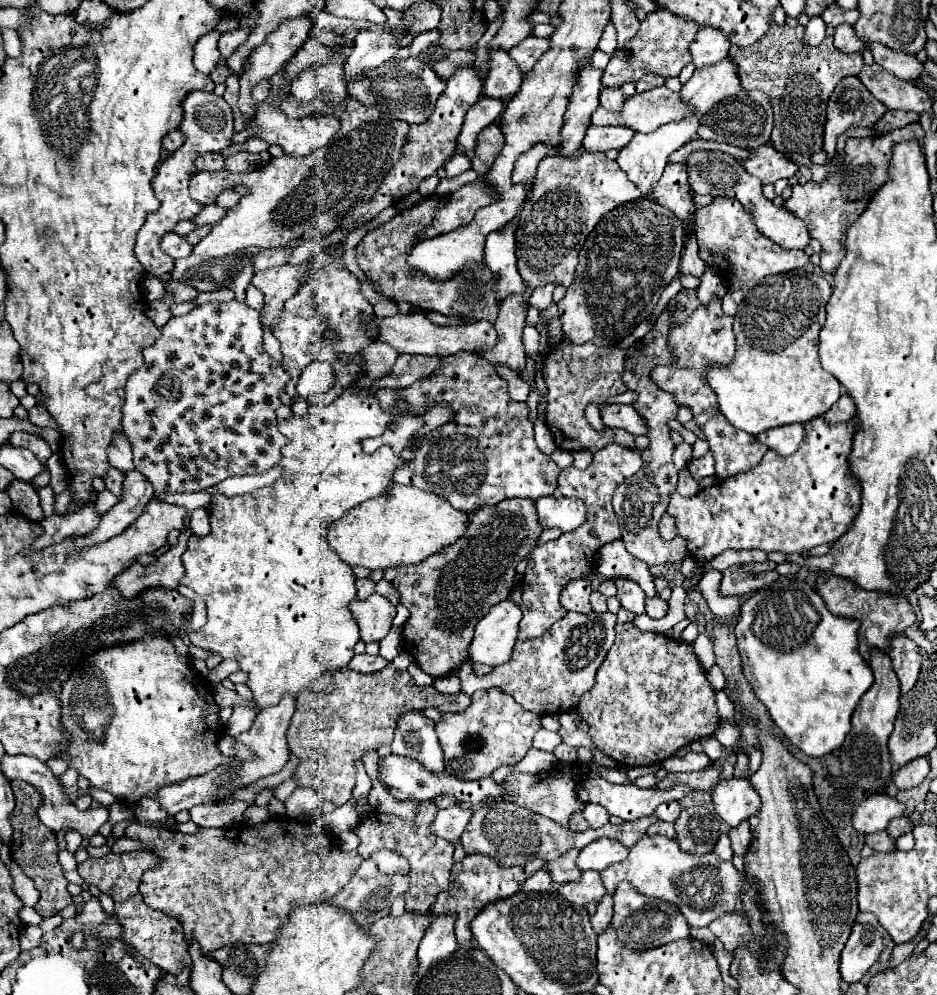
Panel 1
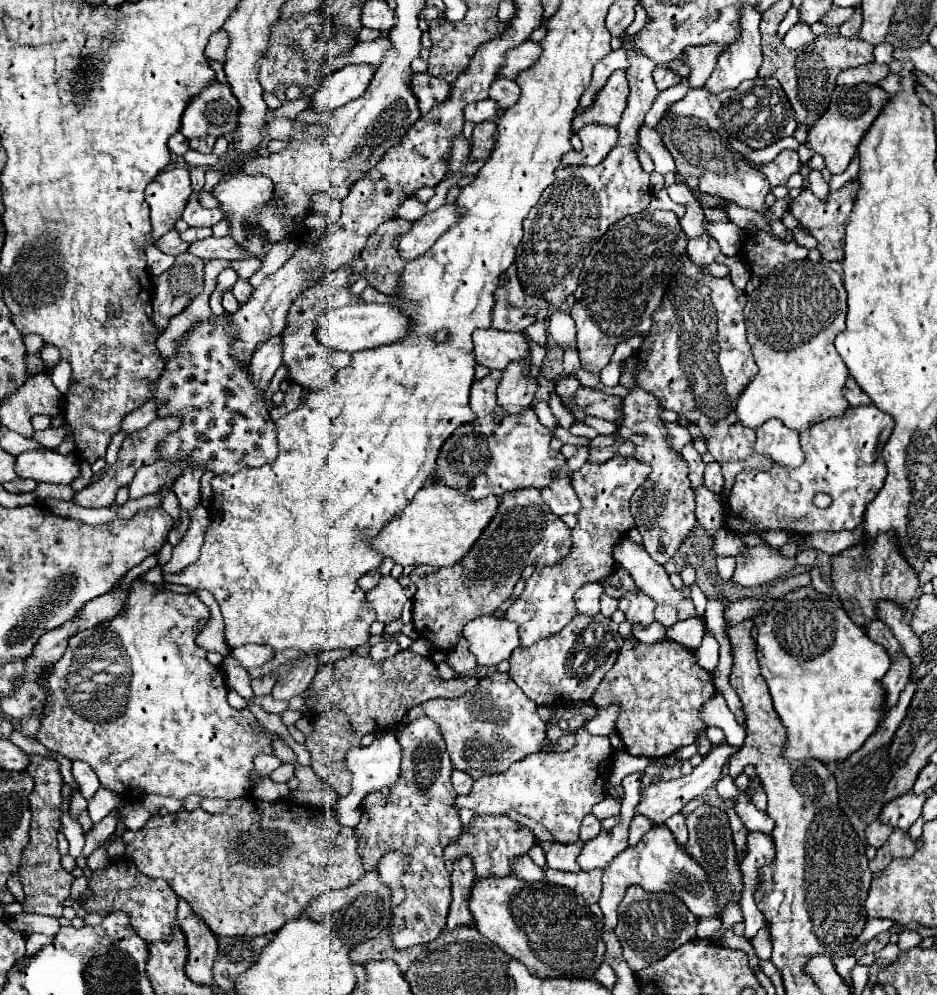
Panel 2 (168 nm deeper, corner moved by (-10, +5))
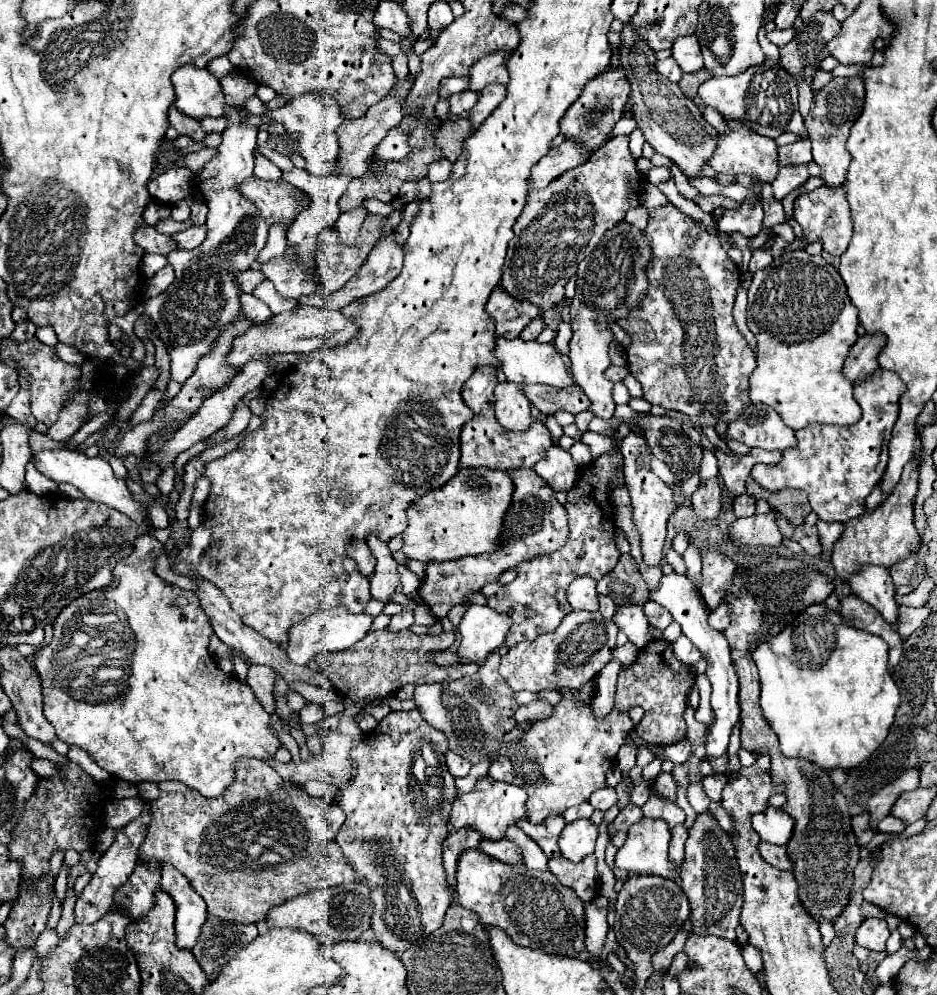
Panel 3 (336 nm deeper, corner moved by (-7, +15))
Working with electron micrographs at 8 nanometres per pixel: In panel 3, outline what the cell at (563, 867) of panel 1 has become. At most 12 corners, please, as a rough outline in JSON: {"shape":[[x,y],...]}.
{"shape":[[551,815],[539,825],[519,821],[547,857],[561,855],[557,847],[563,817]]}

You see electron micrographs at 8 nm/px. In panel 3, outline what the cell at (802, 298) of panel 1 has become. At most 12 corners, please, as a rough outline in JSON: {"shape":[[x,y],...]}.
{"shape":[[803,249],[749,287],[753,403],[791,429],[855,425],[859,317]]}

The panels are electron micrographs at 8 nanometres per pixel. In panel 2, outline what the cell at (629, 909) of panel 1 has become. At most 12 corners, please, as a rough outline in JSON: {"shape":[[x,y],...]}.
{"shape":[[628,887],[616,935],[632,971],[696,937],[672,893]]}

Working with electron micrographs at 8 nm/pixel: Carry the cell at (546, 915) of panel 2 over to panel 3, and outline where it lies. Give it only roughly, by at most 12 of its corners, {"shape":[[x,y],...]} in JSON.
{"shape":[[479,849],[459,903],[517,945],[585,951],[583,903],[551,871]]}

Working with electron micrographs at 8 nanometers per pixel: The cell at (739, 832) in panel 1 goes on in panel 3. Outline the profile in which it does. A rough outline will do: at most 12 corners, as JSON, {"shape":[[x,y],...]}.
{"shape":[[759,843],[761,857],[781,871],[793,871],[785,847]]}

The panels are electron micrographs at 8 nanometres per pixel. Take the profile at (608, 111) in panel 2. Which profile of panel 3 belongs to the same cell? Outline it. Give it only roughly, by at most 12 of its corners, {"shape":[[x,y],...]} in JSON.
{"shape":[[621,69],[585,85],[559,121],[565,139],[595,153],[623,117]]}

